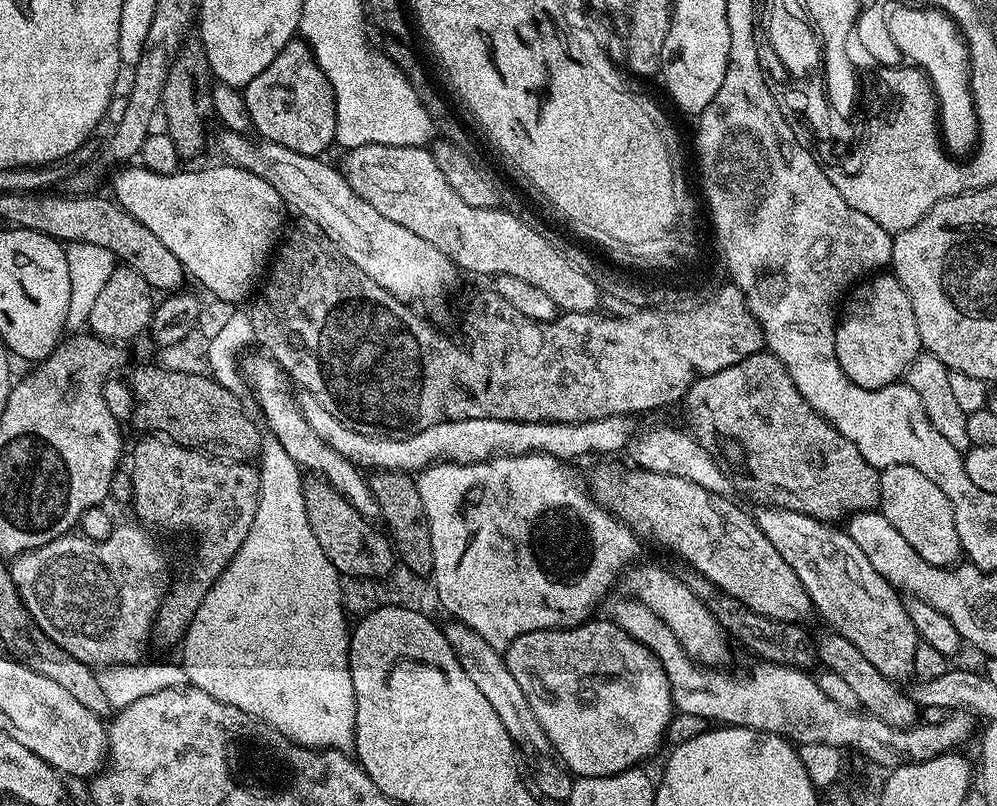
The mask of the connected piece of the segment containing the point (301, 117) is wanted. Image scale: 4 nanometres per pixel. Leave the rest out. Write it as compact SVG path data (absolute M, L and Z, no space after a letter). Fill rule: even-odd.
M293 38L281 50L278 58L274 58L274 62L270 62L270 66L266 66L266 70L262 70L262 74L258 74L258 78L254 78L254 82L247 84L242 91L248 111L248 123L254 132L256 128L255 135L257 137L270 142L278 142L290 150L298 150L298 154L306 154L307 156L323 157L324 151L330 146L333 147L336 139L334 94L324 71L320 69L314 58L312 49L303 39Z

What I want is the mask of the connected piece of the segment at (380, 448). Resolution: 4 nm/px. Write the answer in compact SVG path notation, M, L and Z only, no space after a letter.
M306 391L299 393L298 403L310 430L314 430L314 434L318 434L318 438L322 438L322 442L326 442L330 450L334 450L361 469L382 472L419 474L440 461L475 462L487 460L497 454L526 452L544 452L547 456L556 457L557 460L572 462L575 456L588 456L591 452L620 452L623 448L625 451L633 435L631 419L628 416L607 416L581 424L470 418L447 420L438 426L430 426L421 432L415 432L412 436L367 436L338 422L338 418L334 418L334 414L330 414L330 410L326 410L326 406L318 402L318 398L314 398Z

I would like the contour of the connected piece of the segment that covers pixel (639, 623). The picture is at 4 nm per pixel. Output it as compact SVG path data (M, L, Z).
M609 595L602 604L603 615L658 658L666 672L672 707L677 713L697 715L720 726L769 732L796 746L822 743L841 750L857 748L868 759L869 765L887 770L926 762L943 752L959 749L959 744L966 743L972 736L974 717L970 712L959 710L953 711L949 720L940 720L937 724L920 722L915 728L891 728L863 710L846 710L838 706L838 702L822 694L815 675L790 668L787 664L756 662L749 672L724 672L728 670L701 666L689 658L678 638L674 638L674 630L670 630L654 610L631 595L623 595Z

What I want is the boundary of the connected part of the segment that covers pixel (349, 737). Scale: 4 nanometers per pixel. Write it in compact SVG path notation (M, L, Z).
M270 434L260 441L258 471L260 501L254 526L250 526L250 534L238 554L234 554L206 598L202 598L202 606L198 606L198 614L194 614L188 627L188 680L185 670L172 662L116 664L99 673L103 693L111 709L119 710L149 694L188 683L210 694L210 698L226 702L226 706L246 710L246 714L266 722L296 744L348 750L356 743L356 695L348 665L350 620L340 595L342 577L334 562L326 558L322 546L318 546L314 530L310 530L301 469L293 465L290 454Z

